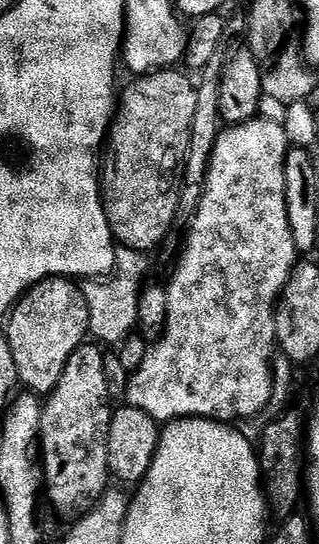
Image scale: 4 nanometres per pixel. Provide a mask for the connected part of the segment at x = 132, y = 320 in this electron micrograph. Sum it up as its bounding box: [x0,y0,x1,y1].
[84,249,149,347]

